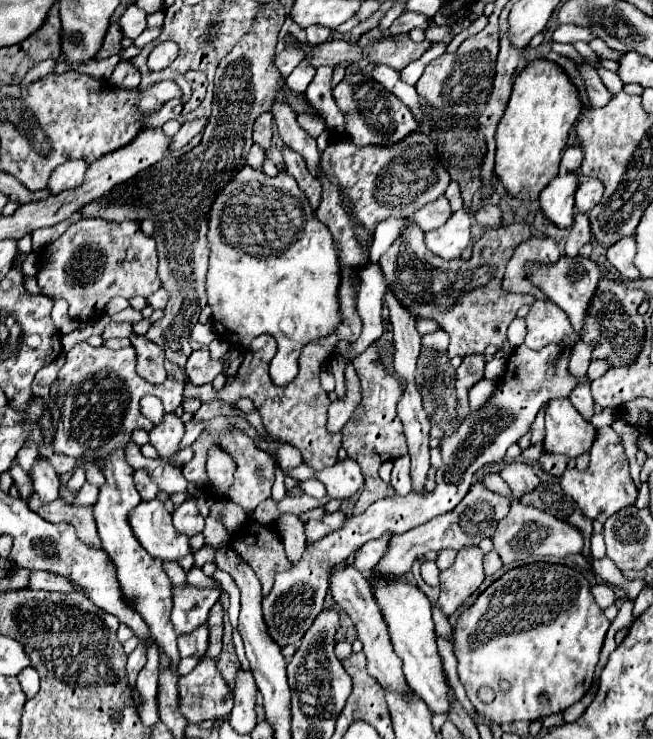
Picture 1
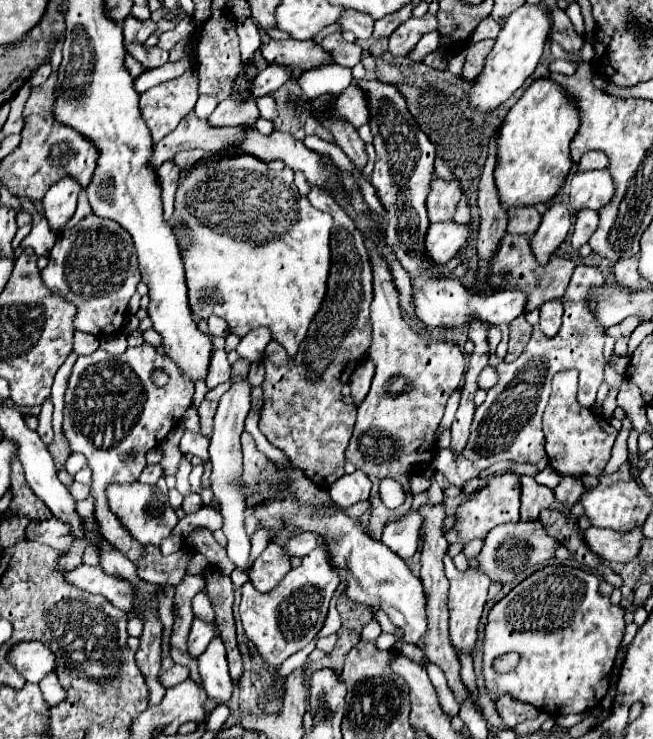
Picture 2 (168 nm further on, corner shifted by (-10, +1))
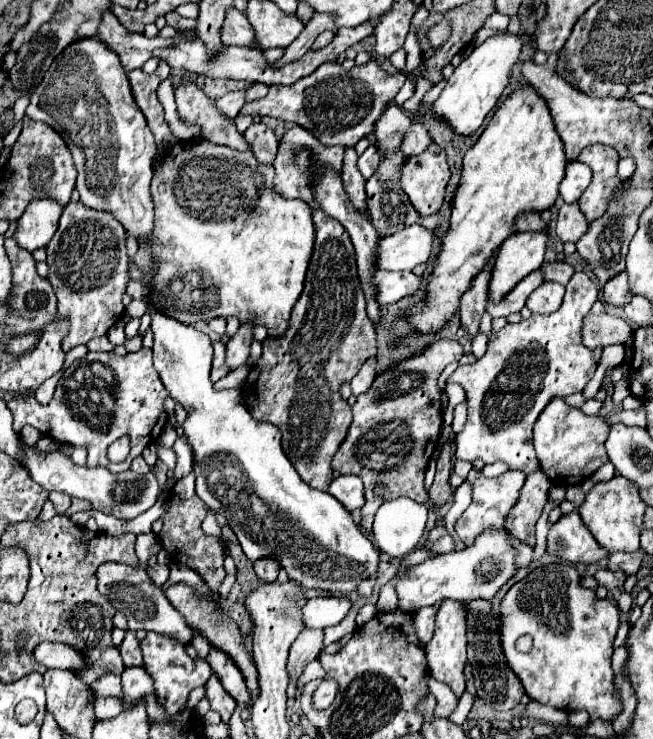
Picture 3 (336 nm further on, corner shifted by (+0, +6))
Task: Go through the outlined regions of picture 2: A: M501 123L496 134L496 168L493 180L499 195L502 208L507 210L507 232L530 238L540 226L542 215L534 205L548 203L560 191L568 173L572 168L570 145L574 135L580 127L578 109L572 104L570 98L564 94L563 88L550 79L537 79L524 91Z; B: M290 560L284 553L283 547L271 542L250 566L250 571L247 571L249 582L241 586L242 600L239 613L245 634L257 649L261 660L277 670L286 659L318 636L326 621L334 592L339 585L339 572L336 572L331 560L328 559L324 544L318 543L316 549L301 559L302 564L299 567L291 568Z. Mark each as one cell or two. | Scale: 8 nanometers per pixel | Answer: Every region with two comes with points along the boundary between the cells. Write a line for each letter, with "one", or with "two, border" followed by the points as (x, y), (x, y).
A: two, border (533, 206), (514, 206), (506, 209)
B: two, border (291, 568), (274, 586), (265, 592), (257, 590), (249, 581)

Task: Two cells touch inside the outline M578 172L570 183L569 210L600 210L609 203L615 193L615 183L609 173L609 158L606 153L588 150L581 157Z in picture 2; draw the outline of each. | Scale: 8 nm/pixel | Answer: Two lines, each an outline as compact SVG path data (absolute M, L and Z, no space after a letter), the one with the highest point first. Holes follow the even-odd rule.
M588 150L577 165L579 171L604 170L609 167L609 158L606 153L598 150Z
M608 169L579 171L570 183L569 210L600 210L609 203L615 193L615 183Z

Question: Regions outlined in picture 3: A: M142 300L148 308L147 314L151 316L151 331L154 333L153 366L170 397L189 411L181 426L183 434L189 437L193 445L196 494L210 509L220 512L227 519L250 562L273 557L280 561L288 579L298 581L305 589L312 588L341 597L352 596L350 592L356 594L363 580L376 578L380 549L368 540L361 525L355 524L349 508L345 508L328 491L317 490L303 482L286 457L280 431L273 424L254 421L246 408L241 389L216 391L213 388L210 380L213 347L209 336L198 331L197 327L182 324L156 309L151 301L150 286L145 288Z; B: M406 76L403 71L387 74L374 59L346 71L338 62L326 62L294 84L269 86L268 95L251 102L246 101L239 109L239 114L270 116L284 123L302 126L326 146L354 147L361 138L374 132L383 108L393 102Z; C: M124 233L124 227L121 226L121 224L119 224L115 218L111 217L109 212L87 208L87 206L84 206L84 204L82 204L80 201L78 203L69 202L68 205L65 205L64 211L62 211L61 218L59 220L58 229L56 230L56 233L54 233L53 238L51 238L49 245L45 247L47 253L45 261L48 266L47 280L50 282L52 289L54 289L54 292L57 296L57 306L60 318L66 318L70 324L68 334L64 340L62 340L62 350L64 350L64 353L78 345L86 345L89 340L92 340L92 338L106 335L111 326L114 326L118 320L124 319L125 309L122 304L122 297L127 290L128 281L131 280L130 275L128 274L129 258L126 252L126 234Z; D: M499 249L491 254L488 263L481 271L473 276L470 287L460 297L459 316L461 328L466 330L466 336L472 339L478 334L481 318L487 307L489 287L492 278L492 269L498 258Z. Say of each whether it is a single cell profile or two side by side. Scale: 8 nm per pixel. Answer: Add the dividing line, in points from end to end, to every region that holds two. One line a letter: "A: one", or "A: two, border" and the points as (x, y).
A: one
B: one
C: one
D: one

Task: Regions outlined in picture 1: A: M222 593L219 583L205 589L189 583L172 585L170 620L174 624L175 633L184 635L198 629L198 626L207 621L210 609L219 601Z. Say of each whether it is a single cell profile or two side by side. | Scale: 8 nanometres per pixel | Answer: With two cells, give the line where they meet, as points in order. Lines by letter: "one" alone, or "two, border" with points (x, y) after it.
A: one

